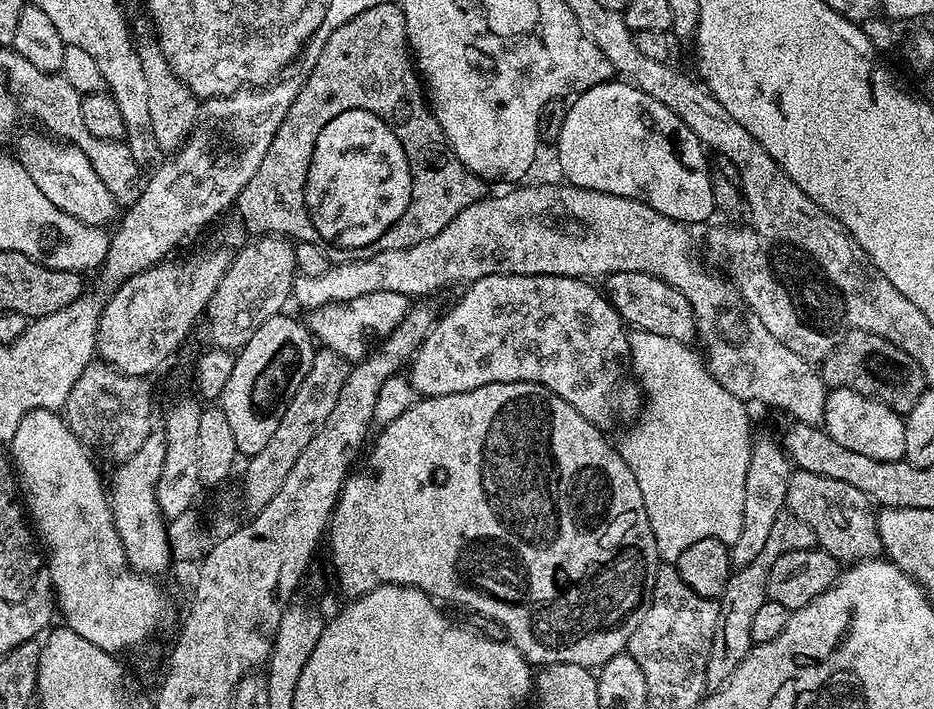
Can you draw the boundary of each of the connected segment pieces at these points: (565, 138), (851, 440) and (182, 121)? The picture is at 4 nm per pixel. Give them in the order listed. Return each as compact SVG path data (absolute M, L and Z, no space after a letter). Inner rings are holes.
M616 78L579 93L572 102L556 140L556 156L567 183L640 200L658 210L658 214L685 226L714 216L709 153L674 110Z
M849 388L831 389L826 398L822 427L834 442L858 454L866 454L866 458L903 460L906 454L904 416L874 396L863 396Z
M144 20L134 24L136 35L134 43L138 58L142 62L142 71L146 73L146 87L150 93L152 137L157 145L160 143L168 151L168 154L172 154L183 145L194 130L196 119L200 113L201 101L190 90L190 86L186 86L186 82L182 82L182 78L178 78L178 74L174 74L170 62L166 62L166 54L162 54L159 40L155 35L149 34L149 21ZM147 32L148 36L144 36Z

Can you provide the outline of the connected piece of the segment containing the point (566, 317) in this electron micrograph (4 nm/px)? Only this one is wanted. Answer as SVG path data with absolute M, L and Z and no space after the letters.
M487 276L481 280L473 280L471 284L463 289L464 297L445 316L443 313L433 323L428 336L420 343L420 348L415 356L412 357L410 361L410 369L412 368L412 372L410 371L412 388L421 397L426 397L458 394L466 390L474 390L478 386L497 384L498 382L544 384L546 390L550 390L554 394L558 394L558 398L570 402L570 406L574 406L574 410L578 410L578 414L582 414L582 418L586 418L601 430L608 430L608 427L620 415L624 415L628 419L628 422L635 421L641 415L642 400L638 395L637 385L635 383L627 384L624 381L624 372L626 376L626 369L630 364L630 353L628 350L630 332L624 323L624 319L617 314L614 306L608 303L607 295L601 289L599 292L592 284L595 283L574 276Z

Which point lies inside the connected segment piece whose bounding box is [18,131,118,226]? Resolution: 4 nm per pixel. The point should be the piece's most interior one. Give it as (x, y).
(62, 172)

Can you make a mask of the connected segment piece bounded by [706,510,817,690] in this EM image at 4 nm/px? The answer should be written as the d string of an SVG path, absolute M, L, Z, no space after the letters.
M783 511L778 514L774 527L770 529L770 538L766 538L766 546L758 558L745 568L737 568L729 576L724 595L720 597L720 625L716 628L716 637L710 646L710 662L706 662L706 682L709 689L715 690L723 688L734 678L734 670L742 666L742 662L752 651L754 645L750 638L750 626L752 625L756 613L761 608L762 602L768 599L768 575L770 566L782 554L793 552L794 550L810 550L817 547L816 535L802 518L798 518L793 512Z

